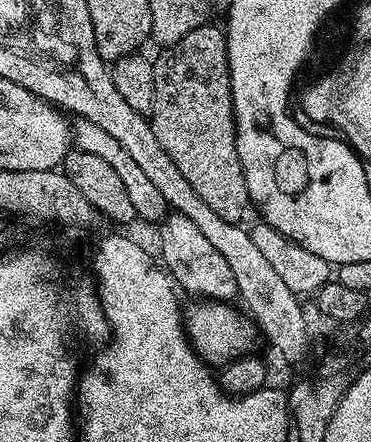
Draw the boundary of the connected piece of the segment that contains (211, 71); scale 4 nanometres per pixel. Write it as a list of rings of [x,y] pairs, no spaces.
[[[206,25],[204,27],[200,27],[199,29],[191,29],[191,33],[187,33],[187,37],[183,37],[179,41],[175,41],[170,47],[164,48],[160,53],[161,56],[156,56],[153,59],[153,72],[155,73],[155,97],[153,98],[153,109],[151,114],[148,116],[148,121],[150,125],[154,129],[155,138],[159,141],[159,145],[163,147],[166,151],[167,156],[170,157],[171,161],[175,163],[175,169],[179,171],[186,179],[187,183],[191,185],[191,189],[194,190],[195,193],[198,194],[199,198],[203,199],[203,203],[208,206],[212,210],[212,212],[217,213],[219,217],[223,219],[225,222],[240,224],[242,222],[241,218],[245,215],[245,210],[250,210],[251,204],[249,202],[249,194],[247,193],[247,181],[243,177],[243,165],[239,161],[239,149],[237,148],[237,118],[233,115],[233,94],[231,93],[231,77],[229,76],[229,50],[227,49],[227,41],[225,40],[226,32],[224,30],[221,31],[217,28],[217,25]]]

